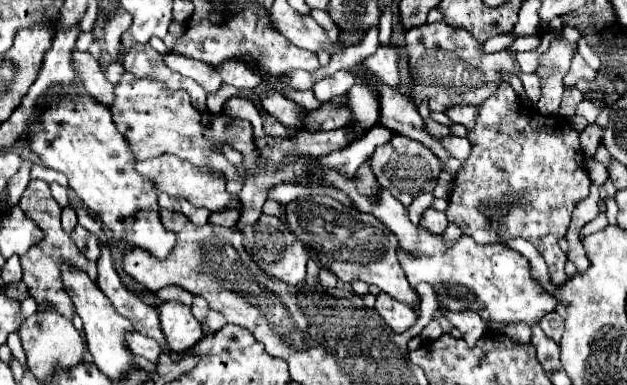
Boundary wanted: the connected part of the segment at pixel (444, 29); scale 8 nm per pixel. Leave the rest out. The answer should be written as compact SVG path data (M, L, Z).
M443 21L415 27L407 33L407 53L409 53L409 67L413 77L413 101L419 103L421 99L429 99L431 111L445 111L445 107L451 107L455 103L471 103L479 105L483 99L493 95L497 91L497 83L503 81L501 73L515 73L515 53L513 51L499 51L493 55L487 55L481 51L481 45L467 33L449 27Z

